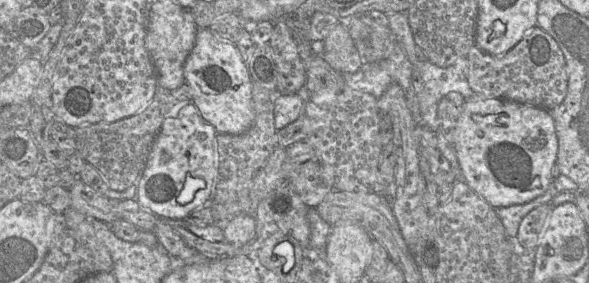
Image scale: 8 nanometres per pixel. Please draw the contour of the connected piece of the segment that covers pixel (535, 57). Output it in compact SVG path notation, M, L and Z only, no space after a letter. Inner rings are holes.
M537 25L505 54L492 55L473 45L467 60L468 83L476 95L535 105L546 110L553 110L566 97L568 86L564 55L551 35Z

